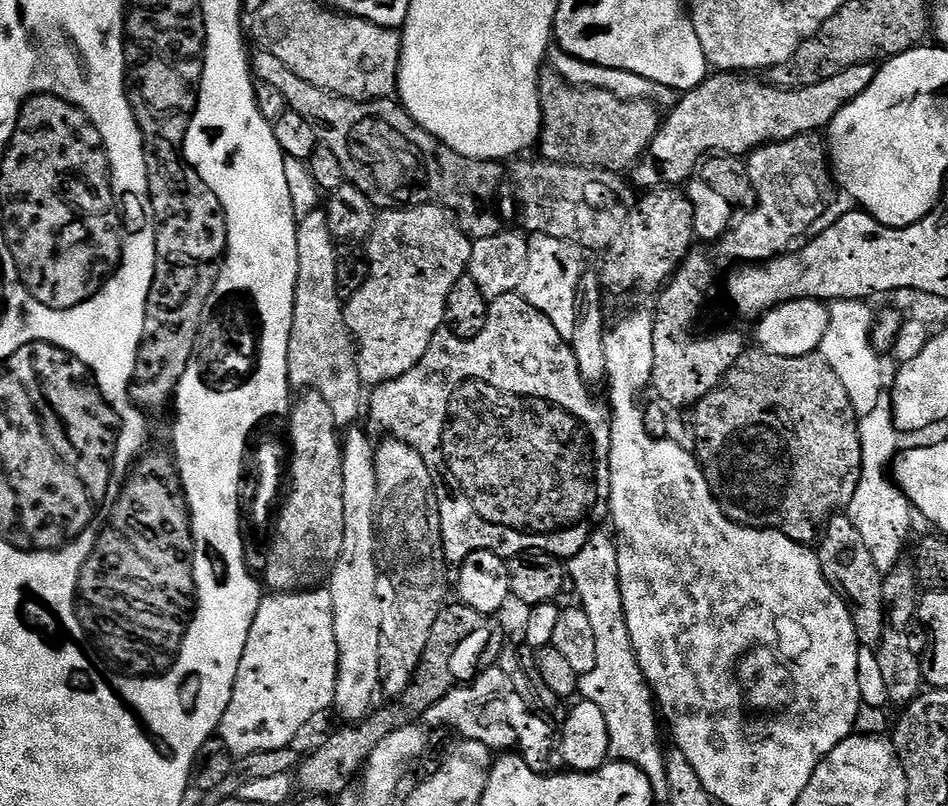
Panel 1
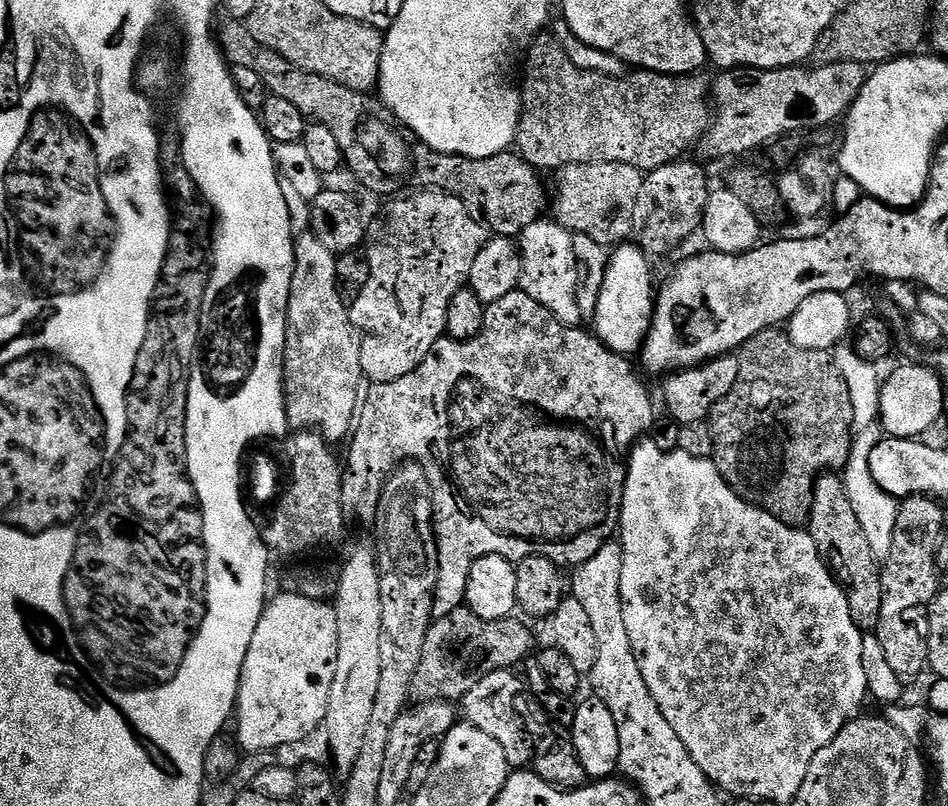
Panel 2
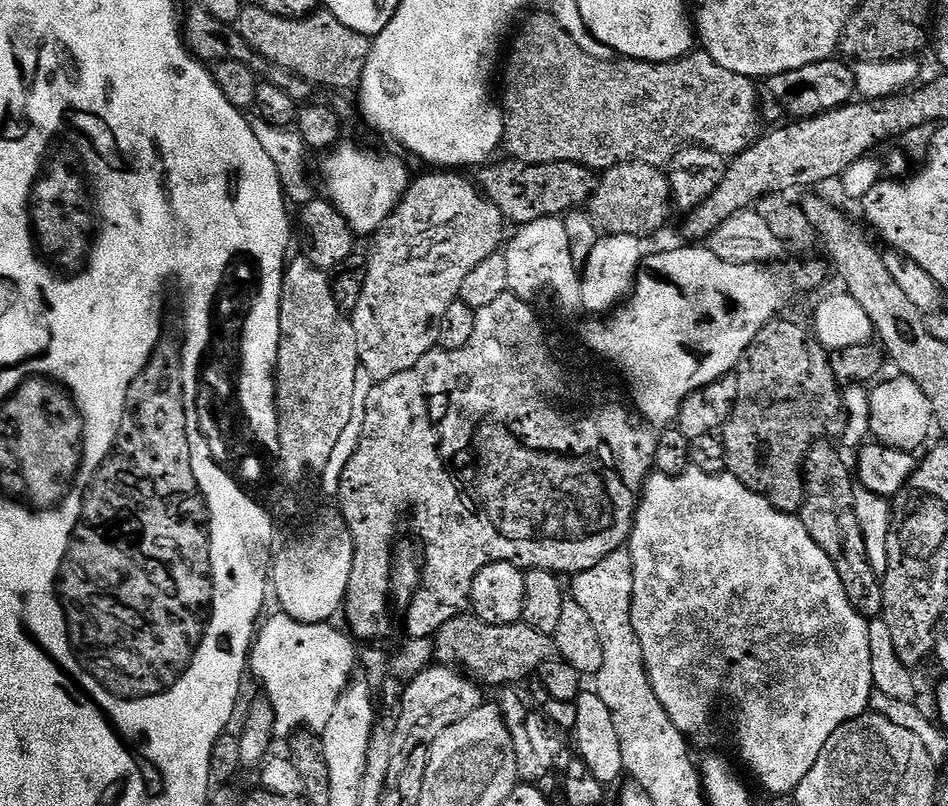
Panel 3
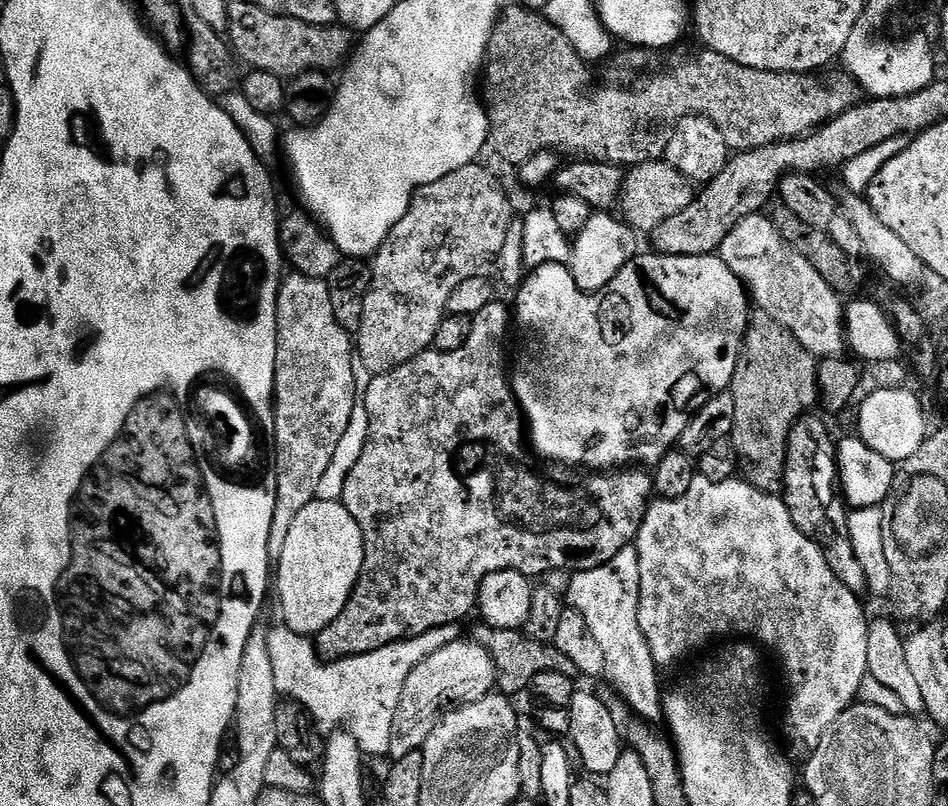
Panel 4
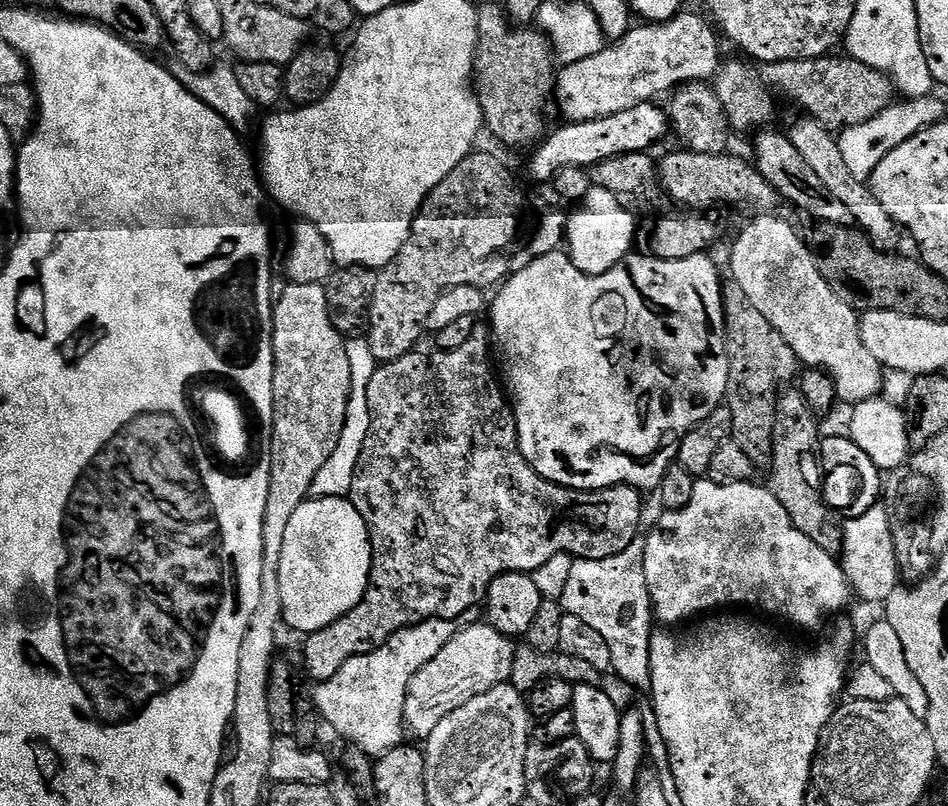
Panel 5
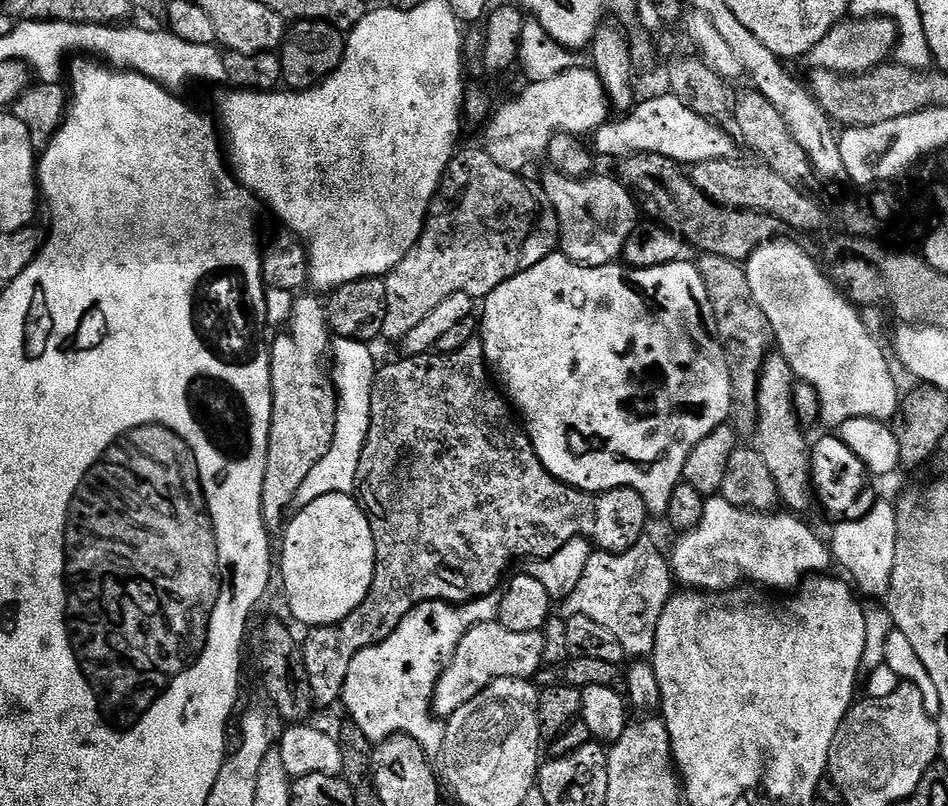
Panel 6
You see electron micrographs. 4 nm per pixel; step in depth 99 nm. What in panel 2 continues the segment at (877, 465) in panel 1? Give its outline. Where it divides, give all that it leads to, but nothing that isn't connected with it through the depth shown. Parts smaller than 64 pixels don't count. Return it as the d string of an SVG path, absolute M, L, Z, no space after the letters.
M879 423L866 426L866 430L856 432L852 437L850 458L842 469L842 479L846 486L846 494L850 498L850 506L854 506L854 514L858 514L858 523L866 533L870 550L878 561L890 558L890 545L894 542L894 526L898 523L900 500L886 494L878 482L874 482L874 474L870 474L870 450L878 446L880 440L885 439L886 433Z

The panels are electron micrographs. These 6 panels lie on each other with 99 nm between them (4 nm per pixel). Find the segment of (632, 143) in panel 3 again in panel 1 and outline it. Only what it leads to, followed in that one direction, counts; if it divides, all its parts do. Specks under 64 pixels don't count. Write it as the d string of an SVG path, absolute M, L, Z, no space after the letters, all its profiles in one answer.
M555 70L540 73L540 105L542 126L538 141L539 155L556 164L574 164L577 168L605 168L608 172L623 173L643 157L648 144L655 138L662 123L662 112L648 98L624 100L601 88L581 88L572 84Z

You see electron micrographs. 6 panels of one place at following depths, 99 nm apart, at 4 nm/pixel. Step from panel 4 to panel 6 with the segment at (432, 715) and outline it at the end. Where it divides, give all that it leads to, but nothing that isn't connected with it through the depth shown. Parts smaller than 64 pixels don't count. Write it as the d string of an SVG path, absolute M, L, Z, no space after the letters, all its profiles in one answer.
M499 622L479 624L471 628L458 642L458 650L454 650L454 658L444 667L444 672L436 683L432 695L432 710L437 717L453 716L463 704L470 702L490 682L498 678L518 678L526 680L535 677L541 668L545 667L543 660L543 631L515 632L506 630Z

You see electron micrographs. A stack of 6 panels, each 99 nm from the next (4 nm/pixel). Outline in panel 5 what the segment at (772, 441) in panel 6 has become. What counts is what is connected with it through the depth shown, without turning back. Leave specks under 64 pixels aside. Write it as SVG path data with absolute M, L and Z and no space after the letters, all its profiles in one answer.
M792 386L792 387L789 387L787 390L781 391L780 397L778 398L778 402L776 403L776 421L774 422L774 446L772 447L772 459L770 461L770 469L772 468L772 473L769 474L768 480L766 480L766 484L767 484L767 487L771 488L772 493L774 494L774 498L778 498L778 502L782 502L782 510L786 510L786 514L790 514L790 522L794 522L794 526L798 526L798 530L802 530L802 534L806 534L806 538L810 538L810 542L815 542L819 546L819 548L821 548L822 550L826 550L826 554L839 557L841 553L843 553L843 550L844 550L844 526L843 526L841 517L824 500L824 467L822 467L822 465L820 464L820 442L822 439L822 431L820 432L820 424L821 424L821 421L814 414L814 410L810 410L810 406L806 402L806 398L802 398L802 394L800 393L799 387Z

